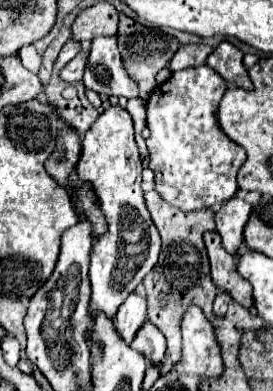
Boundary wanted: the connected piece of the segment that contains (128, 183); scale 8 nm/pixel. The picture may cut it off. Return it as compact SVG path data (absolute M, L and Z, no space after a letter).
M110 106L98 116L94 126L86 132L86 136L82 140L82 156L76 166L76 172L78 172L78 180L90 182L90 186L94 188L92 192L106 218L106 232L96 238L96 242L92 246L92 254L90 254L90 258L92 258L90 260L90 284L92 284L90 314L92 314L92 318L96 318L102 312L112 320L116 316L118 308L124 304L124 300L138 288L138 284L144 280L144 276L156 266L156 260L160 254L160 236L158 236L156 226L150 220L150 214L144 204L142 188L140 188L142 162L140 162L138 146L134 142L134 122L126 108Z

